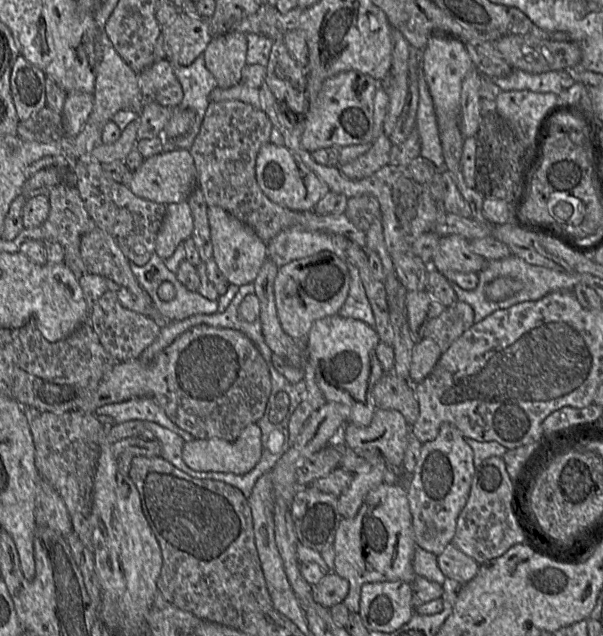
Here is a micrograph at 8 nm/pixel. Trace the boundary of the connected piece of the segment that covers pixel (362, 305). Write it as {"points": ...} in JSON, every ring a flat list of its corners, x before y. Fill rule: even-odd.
{"points":[[347,264,347,266,350,275,349,291,347,298,343,306,337,312,337,315,361,320,374,328,375,318,366,296,363,283,360,279,359,271,351,264]]}

